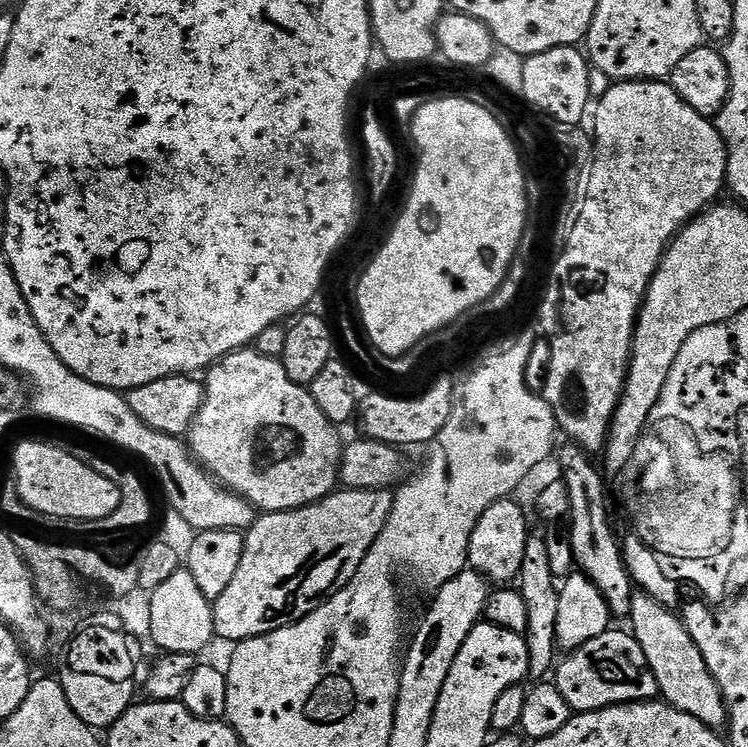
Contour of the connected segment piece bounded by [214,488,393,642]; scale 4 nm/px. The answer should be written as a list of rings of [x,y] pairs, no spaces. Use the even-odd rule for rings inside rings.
[[[349,488],[337,490],[317,504],[307,504],[304,508],[261,515],[247,529],[238,574],[234,574],[230,586],[226,586],[226,591],[214,601],[216,636],[239,642],[270,634],[308,616],[319,604],[336,592],[341,592],[352,581],[358,566],[362,566],[366,554],[372,549],[372,543],[386,526],[392,509],[392,498],[393,493],[388,490]]]

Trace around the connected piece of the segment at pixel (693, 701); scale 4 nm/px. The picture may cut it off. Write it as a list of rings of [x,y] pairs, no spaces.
[[[637,591],[632,598],[630,623],[632,635],[638,646],[642,646],[642,654],[646,654],[650,670],[654,670],[654,678],[658,678],[664,703],[673,704],[706,726],[723,729],[728,723],[728,707],[724,705],[724,696],[714,674],[710,674],[710,666],[706,666],[706,658],[702,658],[702,650],[694,646],[694,638],[690,638],[690,630],[686,630],[683,619],[662,602]]]

